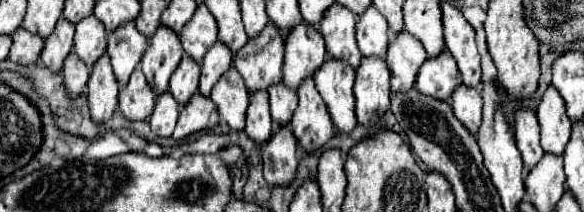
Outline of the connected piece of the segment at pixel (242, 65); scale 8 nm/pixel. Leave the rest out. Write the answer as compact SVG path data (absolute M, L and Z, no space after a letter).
M268 22L264 32L250 38L246 46L242 46L242 50L236 52L234 68L242 74L248 92L256 92L256 90L266 90L270 84L276 84L282 80L282 60L284 60L282 34L278 32L278 28L272 22Z

